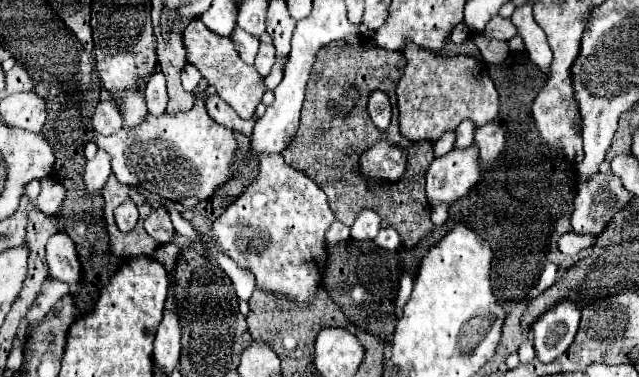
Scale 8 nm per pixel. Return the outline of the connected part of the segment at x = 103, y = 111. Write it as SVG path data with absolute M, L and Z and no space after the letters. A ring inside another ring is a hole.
M101 100L99 106L95 108L95 114L93 114L93 128L95 128L95 132L99 132L103 136L119 132L123 128L123 120L121 120L119 110L111 102Z

